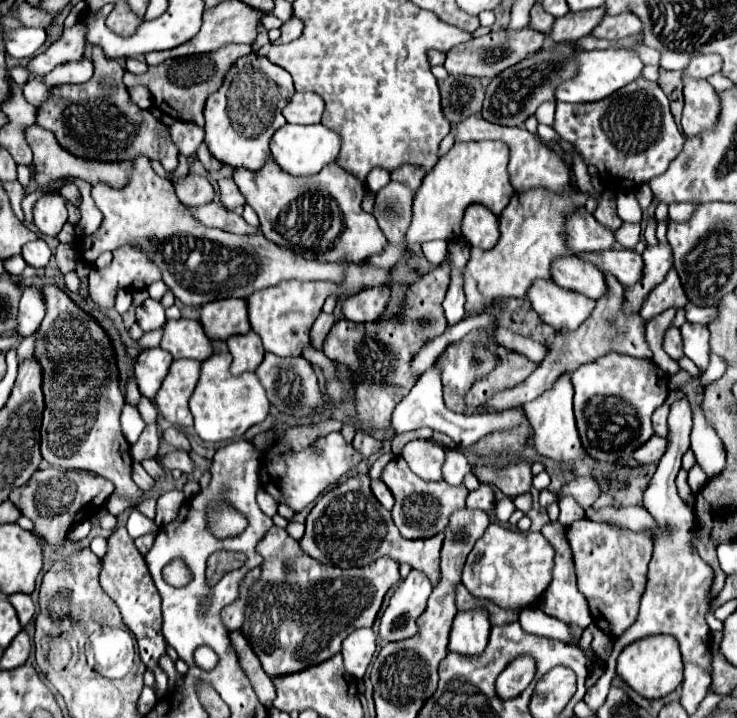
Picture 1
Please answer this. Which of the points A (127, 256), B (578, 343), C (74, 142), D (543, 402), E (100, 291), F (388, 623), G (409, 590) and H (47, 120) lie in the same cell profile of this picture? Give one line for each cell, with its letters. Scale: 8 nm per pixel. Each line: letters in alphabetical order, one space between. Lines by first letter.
A E
B
C H
D
F G

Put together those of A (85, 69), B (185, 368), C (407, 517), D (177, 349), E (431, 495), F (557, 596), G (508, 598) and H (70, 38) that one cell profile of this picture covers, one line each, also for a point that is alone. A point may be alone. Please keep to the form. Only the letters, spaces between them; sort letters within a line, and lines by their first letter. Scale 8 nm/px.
A
B
C E
D
F
G
H

